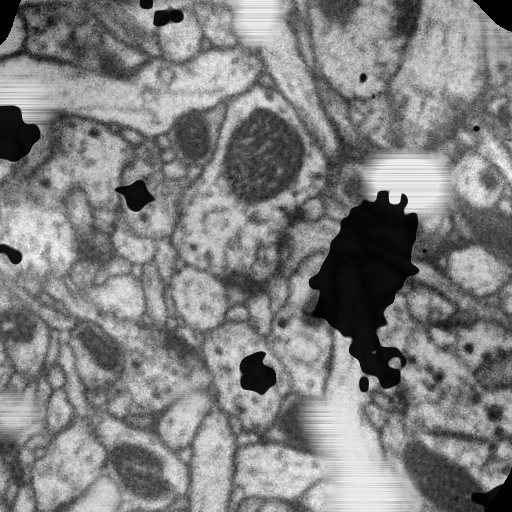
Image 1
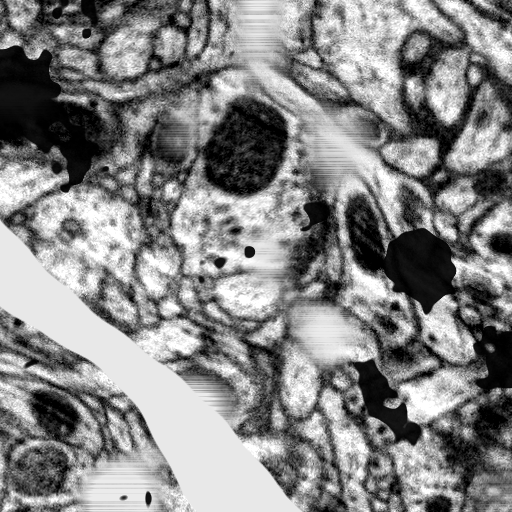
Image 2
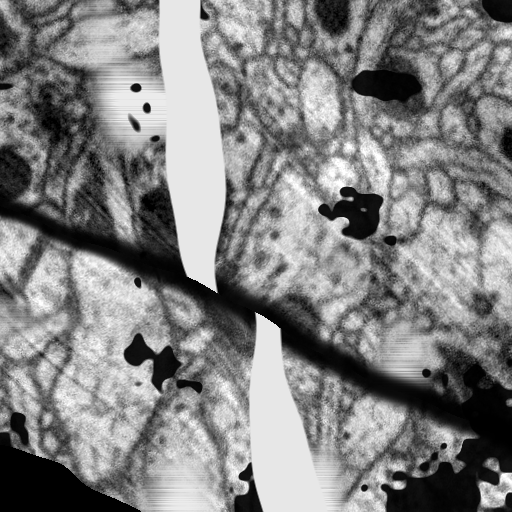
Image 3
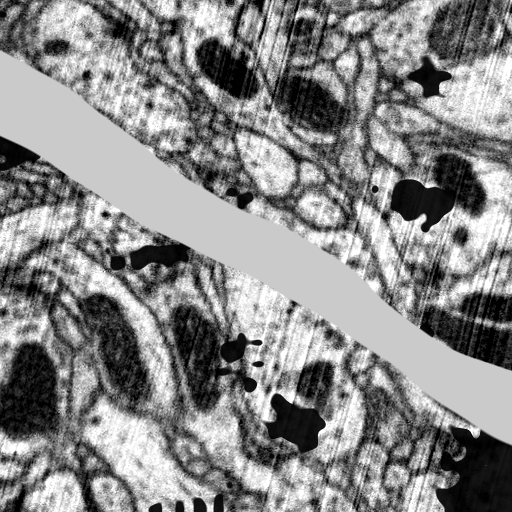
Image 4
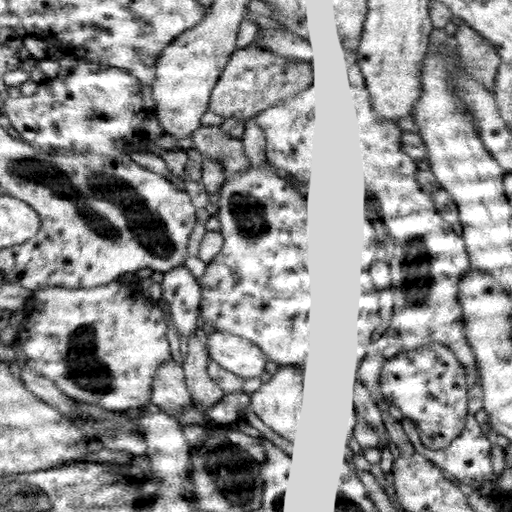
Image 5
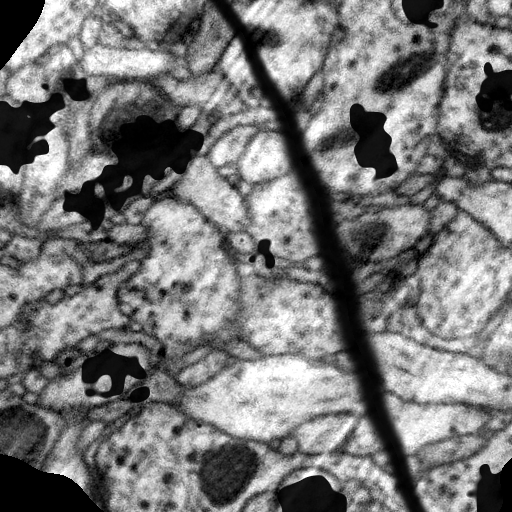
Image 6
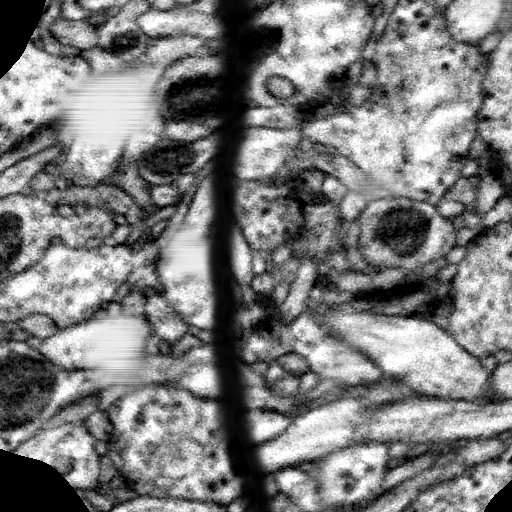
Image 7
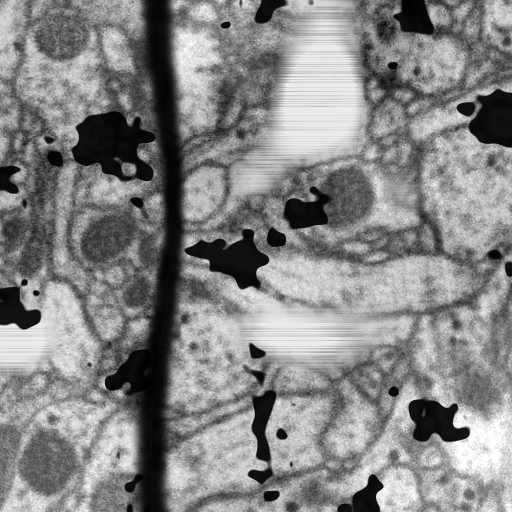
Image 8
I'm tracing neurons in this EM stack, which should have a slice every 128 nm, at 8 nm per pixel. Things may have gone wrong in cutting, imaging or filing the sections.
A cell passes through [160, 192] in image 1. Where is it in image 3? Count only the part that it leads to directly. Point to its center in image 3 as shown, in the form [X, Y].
[404, 214]

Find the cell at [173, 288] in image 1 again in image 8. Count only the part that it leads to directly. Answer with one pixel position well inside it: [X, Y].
[203, 189]

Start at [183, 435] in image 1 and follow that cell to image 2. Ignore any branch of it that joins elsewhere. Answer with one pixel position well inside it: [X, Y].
[298, 379]

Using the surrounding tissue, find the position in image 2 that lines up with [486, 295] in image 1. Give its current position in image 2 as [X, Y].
[491, 178]

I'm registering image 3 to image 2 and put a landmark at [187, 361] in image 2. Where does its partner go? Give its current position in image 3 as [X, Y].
[405, 130]

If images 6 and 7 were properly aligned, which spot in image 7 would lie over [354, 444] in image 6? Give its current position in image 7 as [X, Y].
[290, 450]

